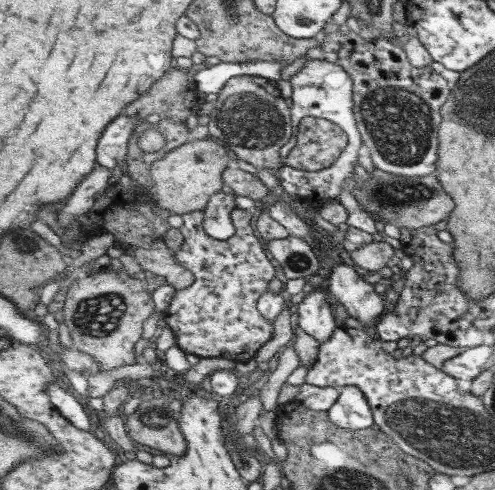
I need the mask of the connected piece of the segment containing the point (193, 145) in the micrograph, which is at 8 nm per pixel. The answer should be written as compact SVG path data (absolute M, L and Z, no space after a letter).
M214 138L189 141L168 152L151 166L154 180L156 203L172 213L184 215L198 210L206 210L210 199L223 190L223 173L233 165L233 155L226 144Z

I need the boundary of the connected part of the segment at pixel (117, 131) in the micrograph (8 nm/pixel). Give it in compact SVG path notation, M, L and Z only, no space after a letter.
M123 114L107 126L102 140L99 141L99 164L109 167L112 171L119 162L127 160L125 156L128 158L129 141L131 141L131 135L135 131L135 125L137 125L137 118L129 118Z

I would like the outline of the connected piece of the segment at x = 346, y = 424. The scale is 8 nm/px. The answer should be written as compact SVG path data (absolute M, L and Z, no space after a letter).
M343 386L335 403L325 412L339 429L357 431L370 429L372 417L357 386Z

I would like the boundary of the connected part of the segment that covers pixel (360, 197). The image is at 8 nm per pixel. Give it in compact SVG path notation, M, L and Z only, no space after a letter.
M375 166L370 173L366 173L367 177L359 178L358 186L351 187L350 192L373 220L381 219L383 224L389 222L397 228L418 229L444 221L456 206L434 175L402 178L393 173L381 172Z

